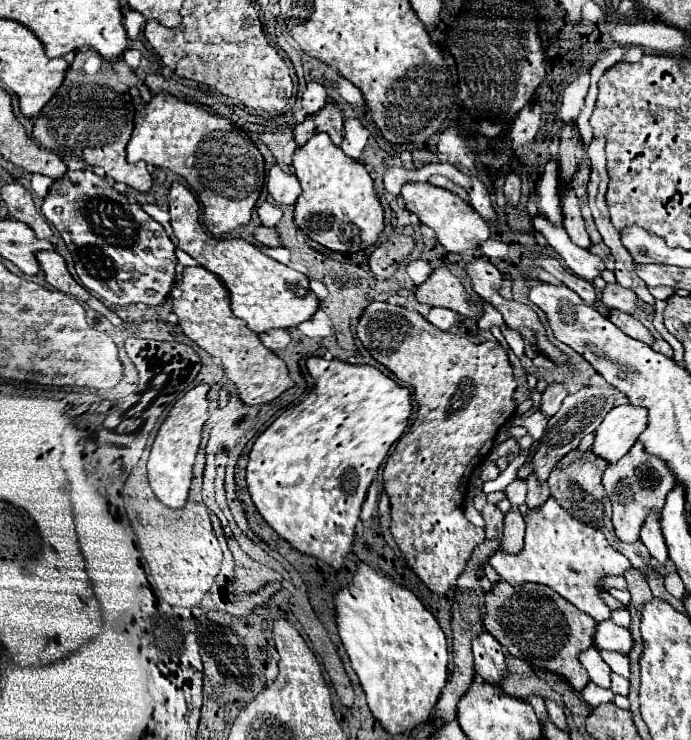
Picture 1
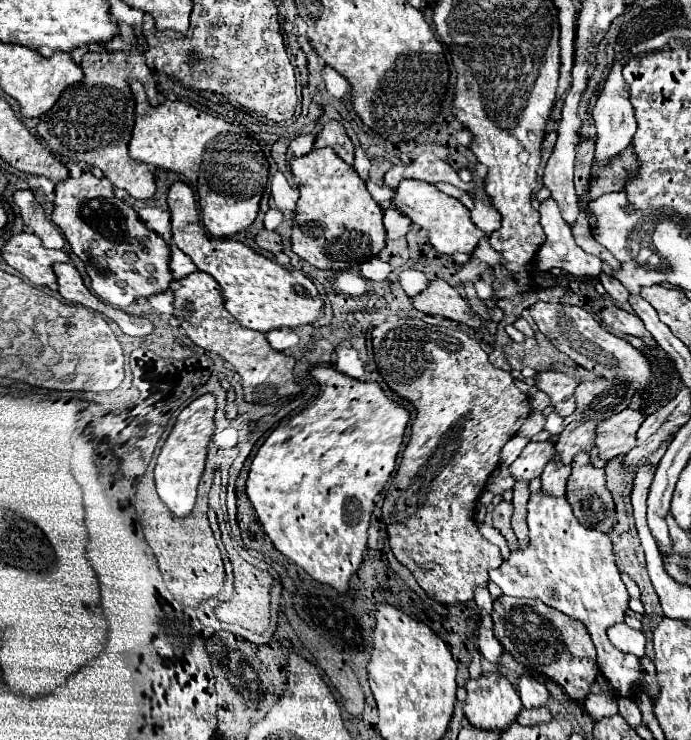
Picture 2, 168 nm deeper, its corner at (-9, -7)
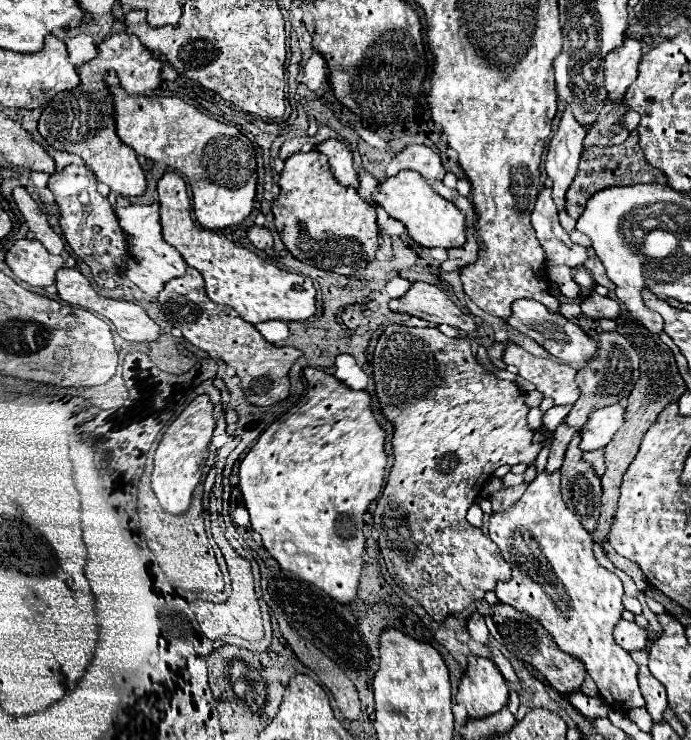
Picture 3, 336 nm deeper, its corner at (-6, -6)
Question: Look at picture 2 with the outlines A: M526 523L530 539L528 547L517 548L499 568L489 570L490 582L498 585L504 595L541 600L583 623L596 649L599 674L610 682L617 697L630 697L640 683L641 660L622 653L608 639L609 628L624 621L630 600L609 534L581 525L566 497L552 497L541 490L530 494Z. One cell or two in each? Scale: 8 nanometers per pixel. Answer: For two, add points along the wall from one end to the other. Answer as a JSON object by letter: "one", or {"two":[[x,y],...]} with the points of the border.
{"A":"one"}

